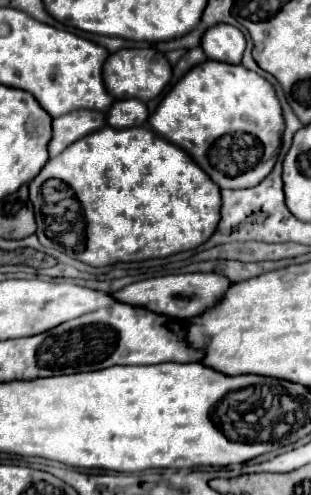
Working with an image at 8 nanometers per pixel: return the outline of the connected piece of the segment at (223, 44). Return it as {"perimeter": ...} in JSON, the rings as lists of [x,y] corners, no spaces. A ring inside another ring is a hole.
{"perimeter":[[[218,23],[204,31],[200,47],[208,59],[224,63],[240,63],[246,49],[246,39],[240,29],[228,23]]]}

